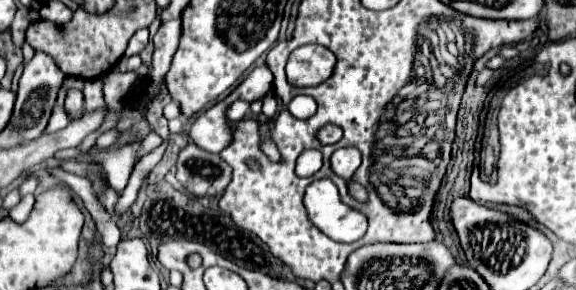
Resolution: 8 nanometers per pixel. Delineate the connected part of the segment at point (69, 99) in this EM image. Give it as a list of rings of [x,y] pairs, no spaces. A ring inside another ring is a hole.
[[[68,89],[66,91],[66,111],[68,111],[68,115],[72,115],[70,119],[76,119],[84,113],[82,91],[78,91],[78,89]]]

